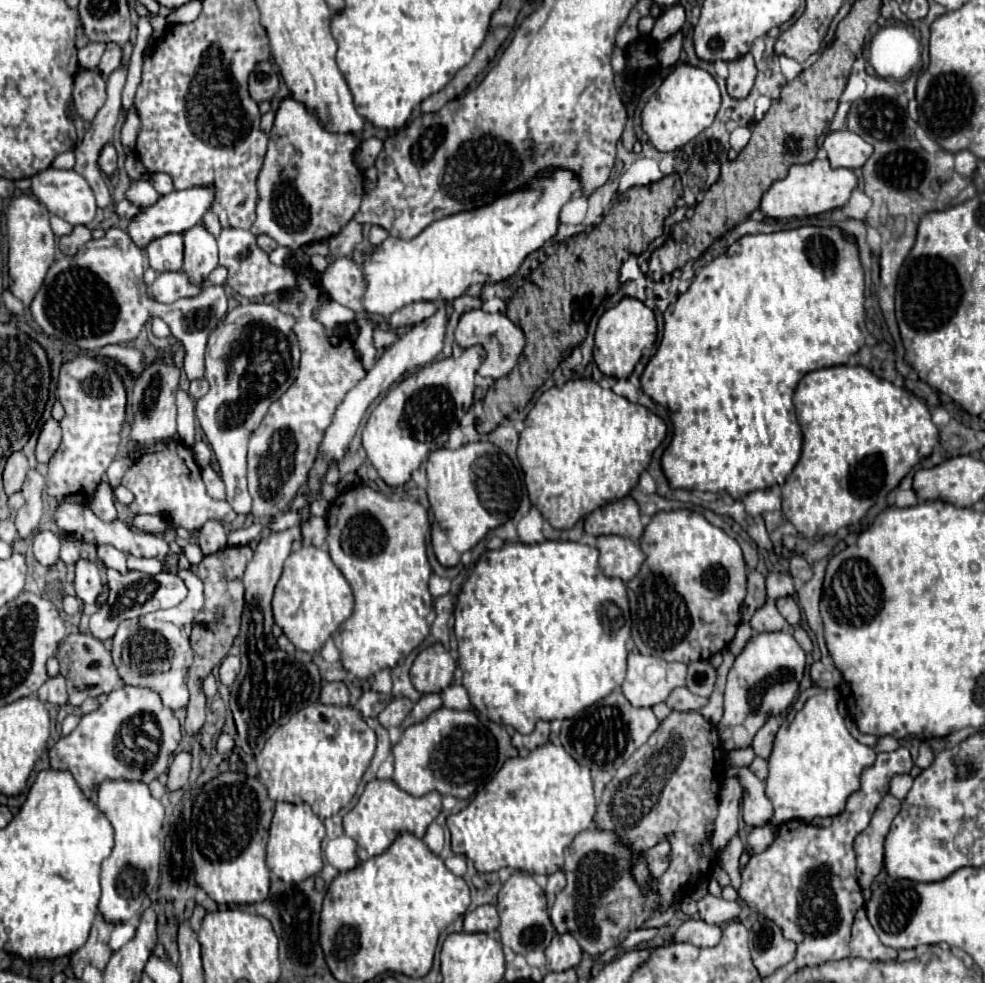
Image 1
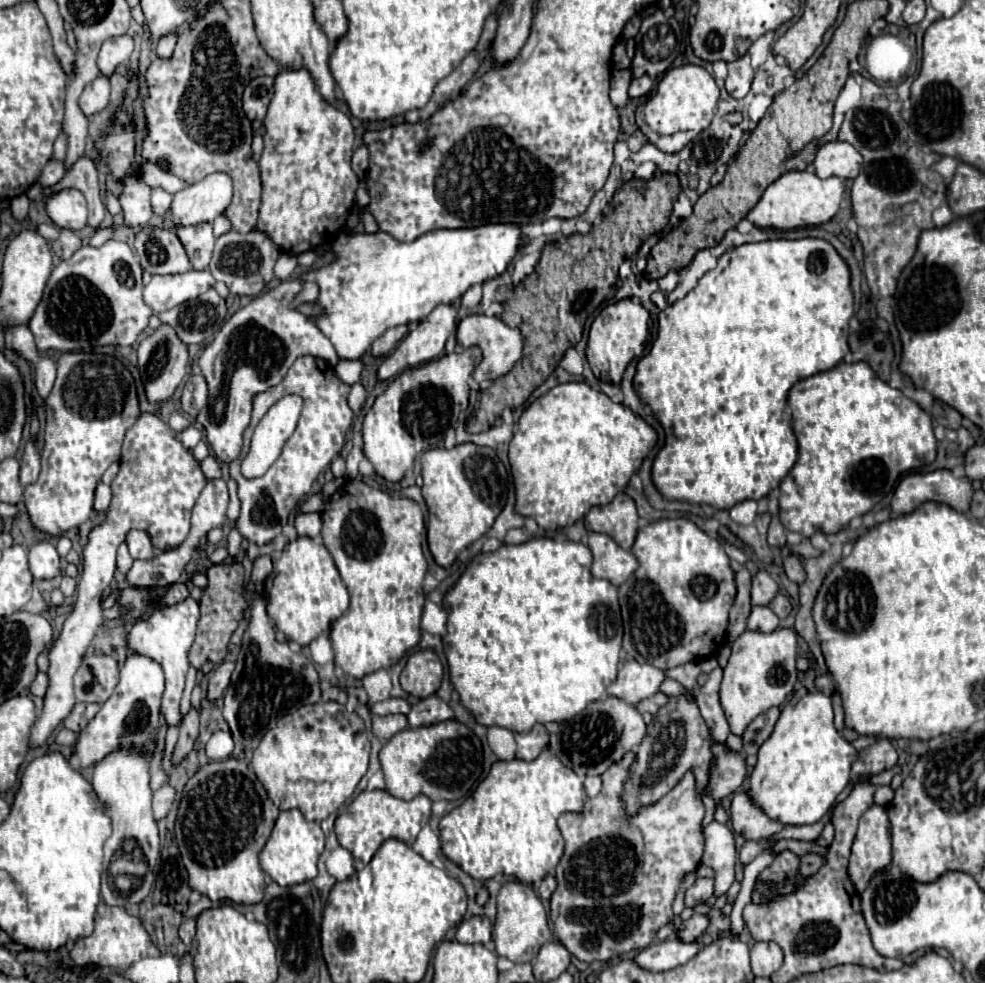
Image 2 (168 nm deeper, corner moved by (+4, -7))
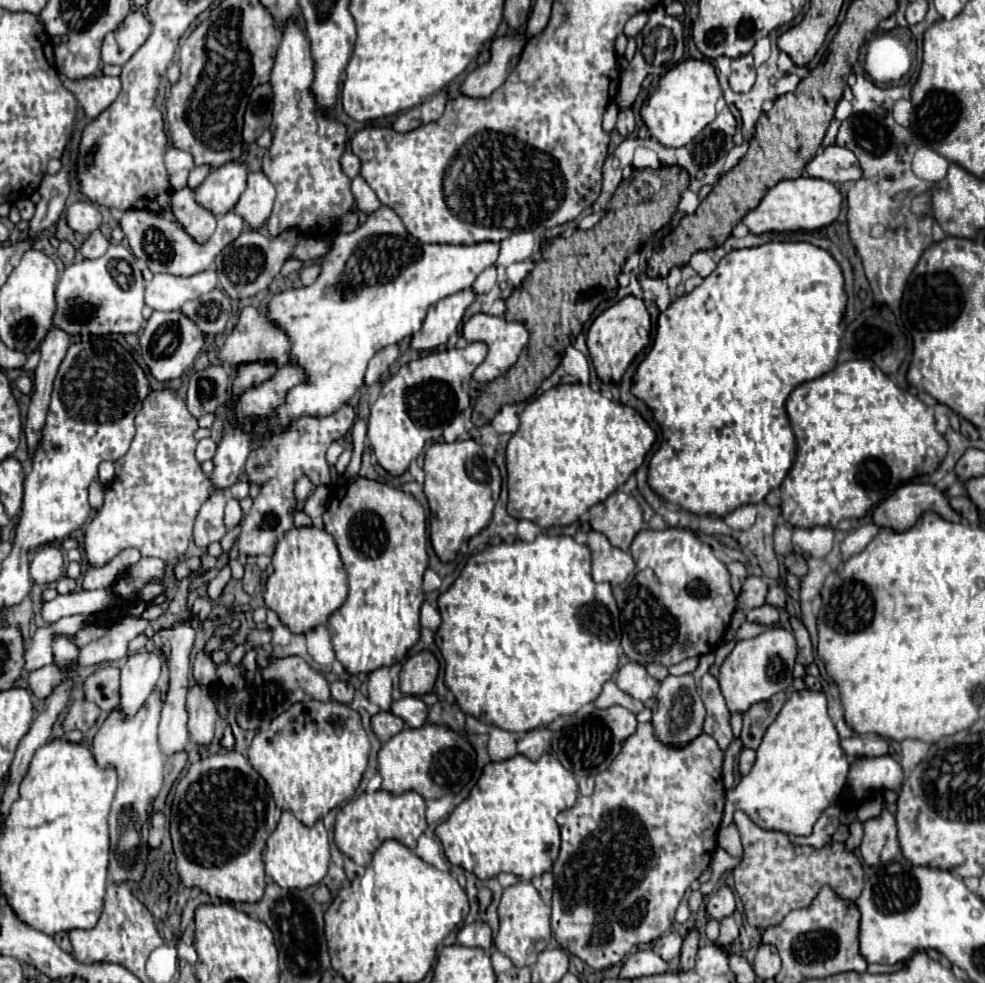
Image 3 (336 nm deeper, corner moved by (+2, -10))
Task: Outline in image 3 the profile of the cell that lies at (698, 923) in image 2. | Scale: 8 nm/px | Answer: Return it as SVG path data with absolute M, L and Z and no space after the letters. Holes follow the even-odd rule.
M667 933L663 937L659 937L655 941L655 951L659 951L659 955L663 955L663 959L671 961L673 957L677 957L681 953L681 945L683 945L683 937L677 933Z

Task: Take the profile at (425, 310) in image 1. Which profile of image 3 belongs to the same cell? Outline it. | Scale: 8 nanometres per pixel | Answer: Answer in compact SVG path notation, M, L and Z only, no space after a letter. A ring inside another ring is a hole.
M391 345L381 349L367 367L367 375L365 375L365 385L373 385L379 381L379 377L389 369L389 365L399 357L399 345Z

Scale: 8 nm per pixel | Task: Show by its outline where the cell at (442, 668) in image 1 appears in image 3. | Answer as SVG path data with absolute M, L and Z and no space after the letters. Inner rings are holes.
M421 651L411 655L401 669L401 693L403 695L427 695L433 691L439 673L439 661L431 651Z

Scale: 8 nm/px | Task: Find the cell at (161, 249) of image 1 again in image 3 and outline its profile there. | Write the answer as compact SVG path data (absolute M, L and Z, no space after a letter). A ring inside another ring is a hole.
M123 211L119 225L121 225L125 237L129 237L133 255L143 259L153 273L169 273L169 275L195 275L195 273L205 271L213 263L215 255L227 243L233 243L239 237L239 233L243 231L243 219L233 211L219 217L217 229L205 245L195 243L183 231L183 227L179 227L179 223L163 219L163 217L153 217L147 211Z

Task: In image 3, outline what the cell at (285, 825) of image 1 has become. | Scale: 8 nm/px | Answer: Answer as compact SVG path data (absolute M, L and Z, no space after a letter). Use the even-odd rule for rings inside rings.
M283 811L277 829L267 839L267 847L263 853L265 873L273 877L273 881L283 889L307 889L319 883L329 865L329 839L323 827L323 821L317 821L313 827L305 827L295 819L291 811Z

